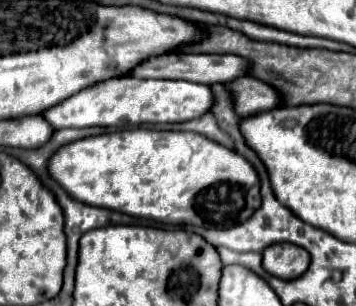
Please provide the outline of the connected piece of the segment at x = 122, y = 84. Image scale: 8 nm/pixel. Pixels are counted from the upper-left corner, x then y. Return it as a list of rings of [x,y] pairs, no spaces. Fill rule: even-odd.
[[[120,77],[100,81],[78,95],[50,107],[44,111],[44,119],[54,129],[66,127],[122,127],[122,125],[142,125],[142,123],[184,123],[198,119],[210,111],[214,105],[214,95],[208,85],[190,81],[156,81],[156,79],[136,79]]]

